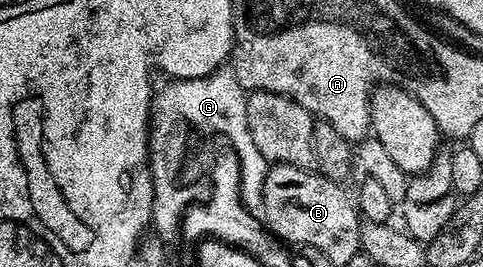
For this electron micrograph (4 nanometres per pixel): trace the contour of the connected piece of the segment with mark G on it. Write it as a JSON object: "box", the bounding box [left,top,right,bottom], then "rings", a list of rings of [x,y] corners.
{"box":[149,66,268,246],"rings":[[[224,66],[205,78],[192,80],[168,79],[154,89],[151,97],[151,122],[149,125],[149,163],[151,181],[155,197],[151,207],[151,221],[156,228],[158,239],[168,246],[174,246],[181,240],[181,229],[184,217],[195,204],[191,196],[195,196],[195,188],[191,188],[191,136],[195,136],[195,128],[199,132],[227,132],[231,140],[235,140],[235,148],[239,148],[239,156],[243,156],[243,164],[247,164],[247,188],[251,192],[263,192],[263,183],[267,177],[268,160],[261,150],[253,146],[253,134],[249,134],[247,121],[248,93],[239,85],[234,71]]]}

